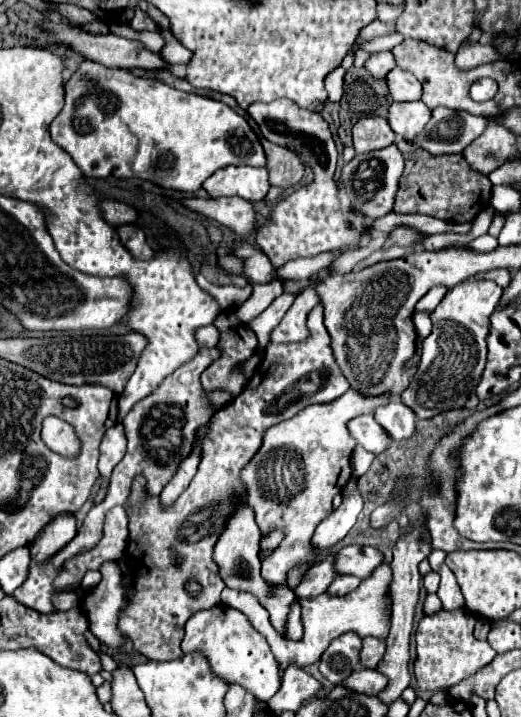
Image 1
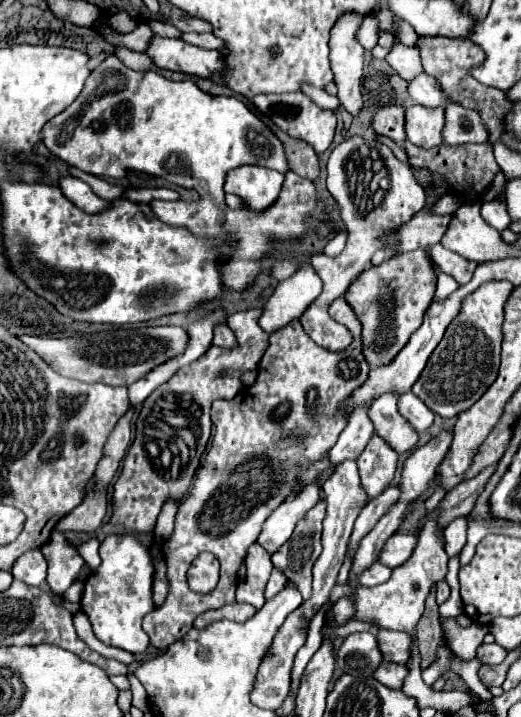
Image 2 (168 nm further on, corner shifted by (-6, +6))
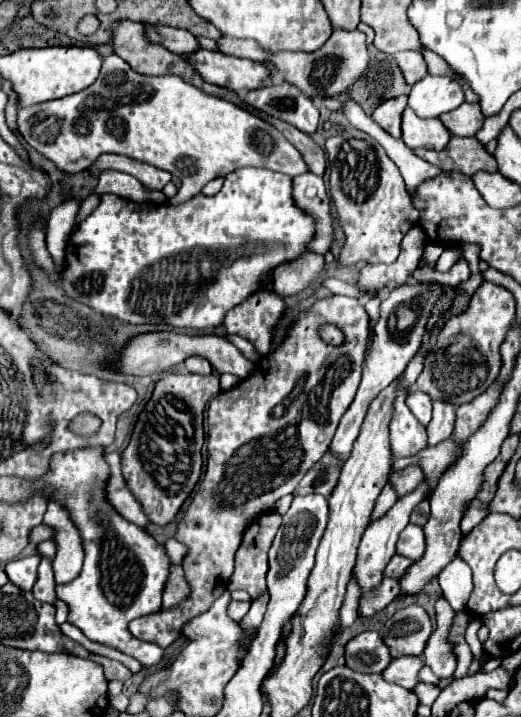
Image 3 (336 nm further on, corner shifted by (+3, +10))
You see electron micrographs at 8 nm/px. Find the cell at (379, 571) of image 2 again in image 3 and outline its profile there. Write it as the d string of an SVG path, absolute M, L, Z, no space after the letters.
M394 554L394 556L390 558L390 562L388 562L388 566L384 568L384 576L400 578L400 576L404 574L404 568L408 568L410 562L412 562L412 560L408 560L408 558L400 556L400 554Z

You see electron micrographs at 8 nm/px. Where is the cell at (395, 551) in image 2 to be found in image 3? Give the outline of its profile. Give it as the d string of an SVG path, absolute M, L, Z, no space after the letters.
M408 524L400 532L400 538L398 538L398 544L396 544L396 552L400 556L410 558L410 560L420 558L422 552L424 552L424 532L422 532L422 528L416 526L416 524Z

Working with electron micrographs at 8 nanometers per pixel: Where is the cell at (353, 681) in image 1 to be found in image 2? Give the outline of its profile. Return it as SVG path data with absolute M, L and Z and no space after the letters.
M383 662L383 664L377 668L375 678L377 678L381 684L389 686L389 688L401 688L407 674L409 674L409 668L407 668L405 664Z

